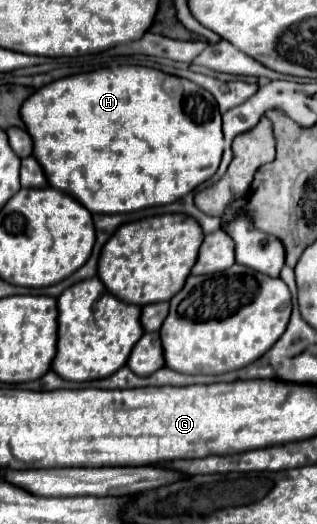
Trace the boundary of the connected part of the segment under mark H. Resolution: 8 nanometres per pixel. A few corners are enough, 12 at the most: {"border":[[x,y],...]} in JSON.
{"border":[[116,66],[22,104],[48,184],[96,214],[184,198],[212,94]]}

